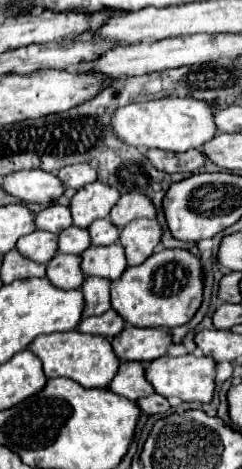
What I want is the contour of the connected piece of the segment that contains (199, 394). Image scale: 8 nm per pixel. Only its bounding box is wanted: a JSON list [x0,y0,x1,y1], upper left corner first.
[146,355,216,403]

